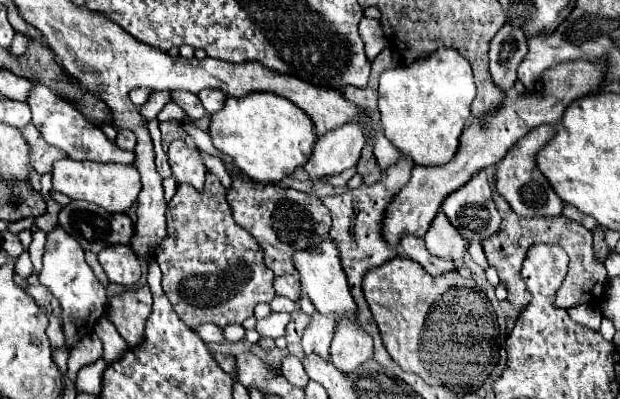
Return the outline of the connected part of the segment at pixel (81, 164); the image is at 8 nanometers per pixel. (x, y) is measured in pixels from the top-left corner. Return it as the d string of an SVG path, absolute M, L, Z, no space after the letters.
M70 157L54 163L52 185L70 199L82 199L100 205L108 213L124 213L140 193L140 175L134 165L102 165L94 161L74 161Z

